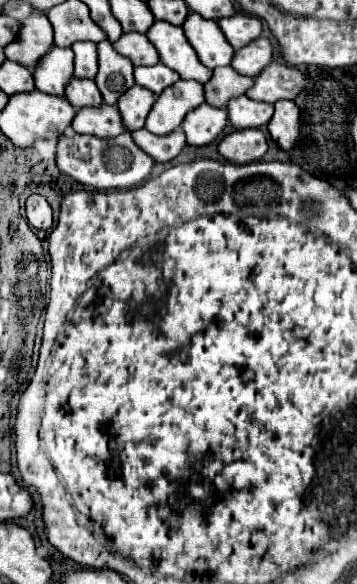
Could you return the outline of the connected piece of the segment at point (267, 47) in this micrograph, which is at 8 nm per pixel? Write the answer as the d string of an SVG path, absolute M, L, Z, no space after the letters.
M258 37L256 41L248 43L242 49L234 51L232 57L232 67L240 73L240 75L248 75L248 77L256 77L260 75L260 71L272 61L272 45L266 37Z

